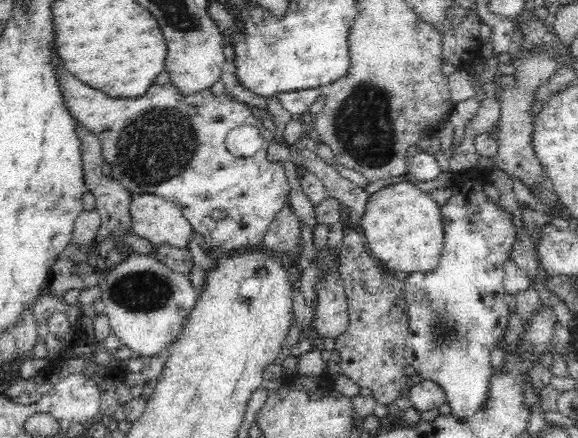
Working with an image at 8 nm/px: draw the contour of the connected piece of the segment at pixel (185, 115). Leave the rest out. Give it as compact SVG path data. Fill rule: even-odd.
M60 69L60 87L64 87L63 98L74 119L80 121L85 130L92 131L100 138L103 158L112 169L110 176L131 193L154 194L176 204L211 249L232 252L260 244L267 227L288 198L290 185L286 181L284 167L278 162L268 163L266 151L274 135L262 125L260 119L252 115L249 105L238 103L225 93L222 97L214 97L210 89L206 88L192 95L183 95L171 83L151 85L146 93L137 98L109 96L80 83L80 79L76 79L66 69ZM242 125L254 126L262 135L262 145L252 157L236 157L225 146L229 132ZM216 209L224 209L226 217L214 220L212 213Z

